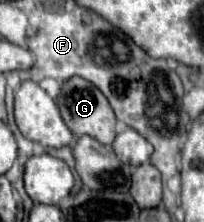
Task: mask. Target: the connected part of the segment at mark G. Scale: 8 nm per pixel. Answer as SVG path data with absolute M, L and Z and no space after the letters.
M72 77L60 91L60 95L56 97L56 105L62 113L64 123L68 125L68 129L74 135L90 135L94 139L98 139L102 145L112 145L114 137L116 137L116 117L112 113L112 107L108 105L108 99L102 95L102 91L98 87L94 87L90 81L82 79L82 77Z

